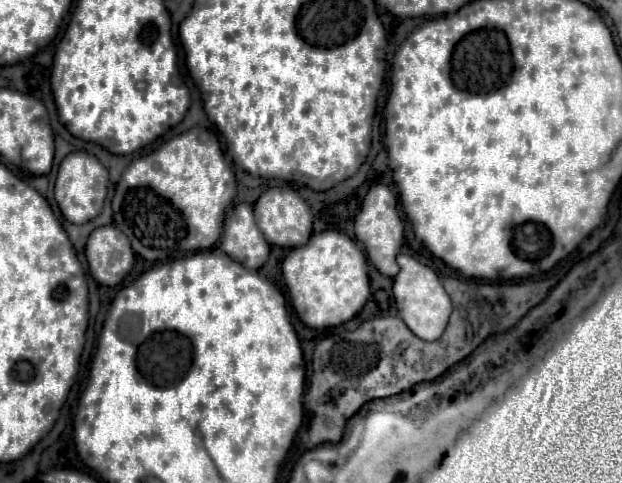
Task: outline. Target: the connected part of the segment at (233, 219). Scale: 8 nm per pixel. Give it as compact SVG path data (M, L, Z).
M238 203L224 219L224 233L220 239L220 249L248 269L258 269L266 263L270 245L264 235L260 235L252 207L248 203Z

